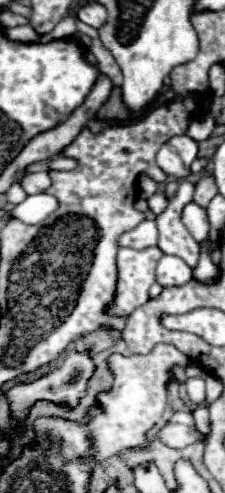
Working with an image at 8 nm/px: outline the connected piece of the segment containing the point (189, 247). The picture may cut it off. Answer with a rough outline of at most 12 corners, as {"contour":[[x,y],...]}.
{"contour":[[181,181],[177,195],[155,219],[158,247],[199,261],[199,243],[181,223],[181,209],[193,199],[195,185]]}

